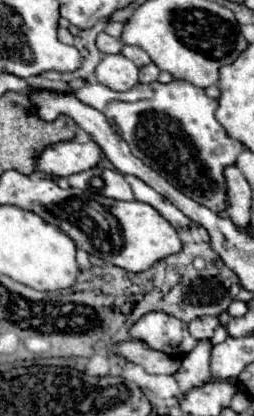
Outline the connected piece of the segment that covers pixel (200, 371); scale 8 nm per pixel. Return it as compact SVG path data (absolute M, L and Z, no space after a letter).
M199 340L197 346L181 360L181 368L175 376L179 390L185 394L189 388L205 384L211 374L209 374L209 358L211 358L211 348L213 344L209 340Z

